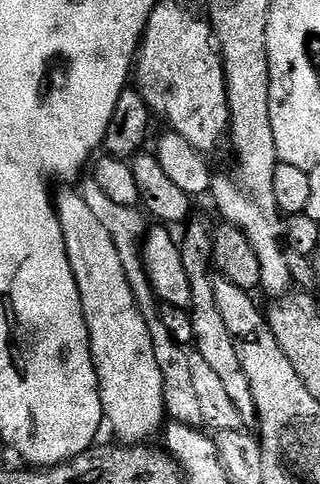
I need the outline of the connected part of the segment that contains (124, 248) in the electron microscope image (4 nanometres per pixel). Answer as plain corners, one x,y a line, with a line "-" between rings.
86,179
79,185
81,198
87,203
87,208
99,218
99,224
111,235
116,249
119,251
119,259
123,262
123,272
127,274
127,283
131,283
131,291
135,295
135,303
147,321
147,331
151,335
151,343
155,347
155,360
159,363
159,371
163,371
163,395
165,396
165,411
170,422
178,425
200,426
203,422
203,411
199,404
197,392
191,375
191,363
186,346
175,343
171,339
167,327
159,317
159,302
157,295
153,291
153,285
149,282
149,276
145,270
145,258
143,256
143,246
147,232
147,217
140,208
119,207
99,187
99,183
92,179

